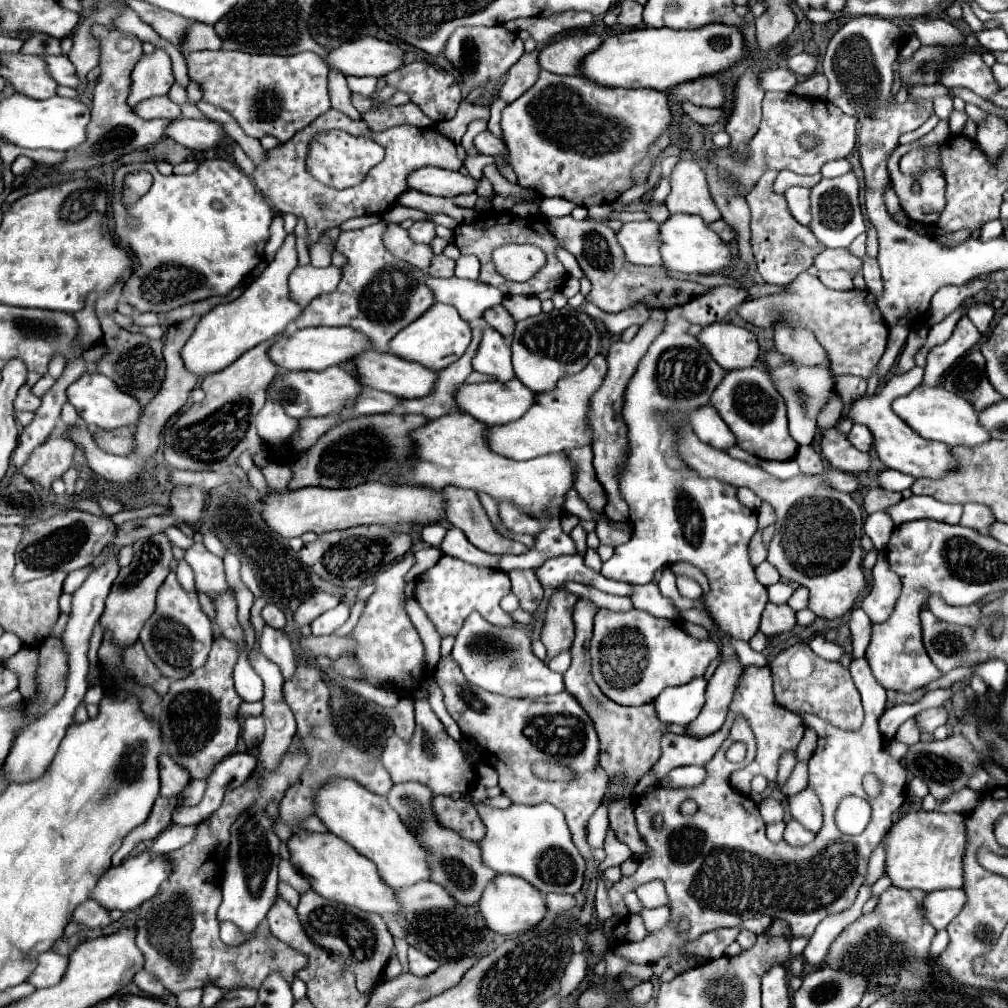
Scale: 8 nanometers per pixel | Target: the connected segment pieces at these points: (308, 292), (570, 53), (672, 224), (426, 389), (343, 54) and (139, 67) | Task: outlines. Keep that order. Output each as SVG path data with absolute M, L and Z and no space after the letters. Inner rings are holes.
M308 264L294 268L288 288L290 298L300 306L308 306L316 296L334 292L341 279L341 269L330 265L326 268L315 268Z
M572 34L540 50L538 64L542 70L564 76L580 76L580 62L586 54L598 50L602 38L596 34Z
M674 214L660 226L662 260L666 270L686 270L686 274L716 274L732 264L730 246L700 218L690 214Z
M364 352L364 356L360 356L358 360L354 360L354 364L346 366L352 372L362 372L362 380L366 380L366 386L376 388L376 390L384 390L384 392L394 392L396 396L404 396L404 398L422 398L428 396L434 390L434 384L438 380L438 372L418 364L418 362L410 362L404 360L396 354L384 354L384 352Z
M362 38L354 40L354 44L342 44L326 58L330 68L338 68L346 76L386 76L404 66L404 50L378 40L378 38Z
M154 48L152 54L144 54L132 72L132 90L128 96L128 106L140 100L168 94L174 84L172 60L164 48Z

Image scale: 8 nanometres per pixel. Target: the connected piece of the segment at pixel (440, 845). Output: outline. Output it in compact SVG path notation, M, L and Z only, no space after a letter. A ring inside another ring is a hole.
M420 782L394 784L392 790L388 792L390 806L402 816L404 824L418 836L418 840L422 840L422 846L430 852L430 870L432 870L430 880L450 890L450 894L458 900L458 904L474 906L478 904L484 888L496 878L496 872L484 866L478 844L464 840L456 832L438 824L438 820L434 818L430 800L432 800L432 792Z

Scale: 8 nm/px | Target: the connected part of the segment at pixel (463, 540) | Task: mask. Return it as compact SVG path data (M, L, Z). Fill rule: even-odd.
M450 528L446 532L440 548L444 554L458 556L470 564L478 564L478 566L486 566L486 568L498 568L498 556L492 556L492 554L478 550L474 544L468 542L464 532L458 528Z

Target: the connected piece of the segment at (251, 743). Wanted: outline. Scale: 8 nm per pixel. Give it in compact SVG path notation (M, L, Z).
M256 716L256 718L246 718L244 722L244 742L248 748L254 748L262 742L264 738L264 718Z

